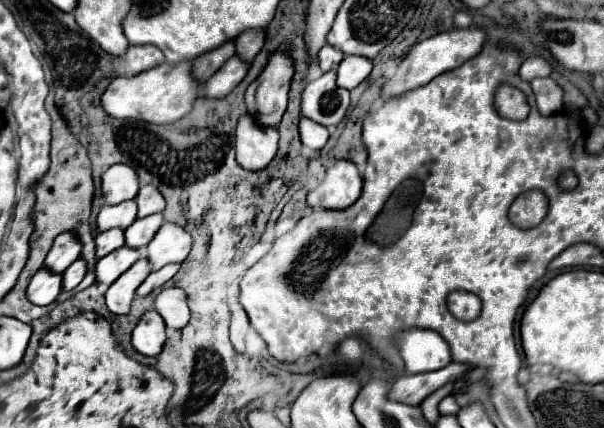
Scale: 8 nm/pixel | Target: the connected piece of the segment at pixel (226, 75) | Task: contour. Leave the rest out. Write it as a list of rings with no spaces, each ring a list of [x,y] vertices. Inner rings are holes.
[[[234,54],[202,88],[202,94],[206,98],[224,98],[226,94],[230,94],[230,90],[234,90],[244,76],[248,74],[250,64],[246,64],[246,60],[238,58],[238,54]]]

